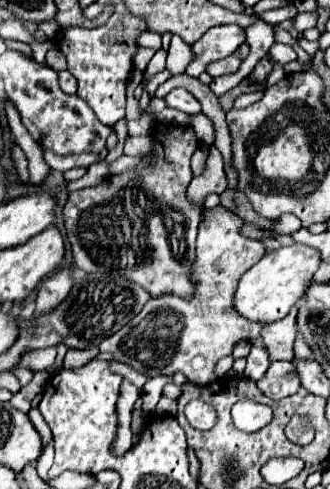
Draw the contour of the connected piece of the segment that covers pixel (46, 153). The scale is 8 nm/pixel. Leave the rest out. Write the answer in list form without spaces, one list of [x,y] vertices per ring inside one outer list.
[[[43,149],[43,159],[53,171],[67,171],[73,167],[81,167],[81,157],[79,155],[57,155],[49,149]]]

